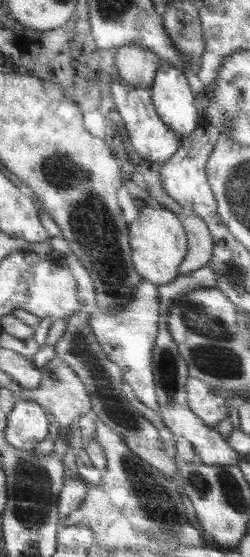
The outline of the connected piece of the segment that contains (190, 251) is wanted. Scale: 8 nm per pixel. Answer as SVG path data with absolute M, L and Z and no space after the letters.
M184 212L180 218L187 233L187 252L177 269L177 276L186 275L207 266L213 254L213 237L208 226L196 214Z

